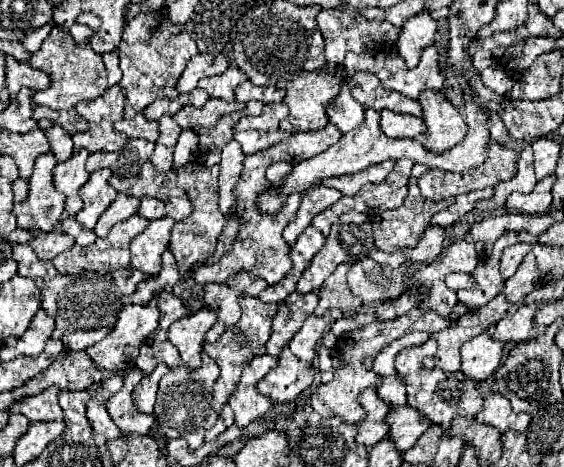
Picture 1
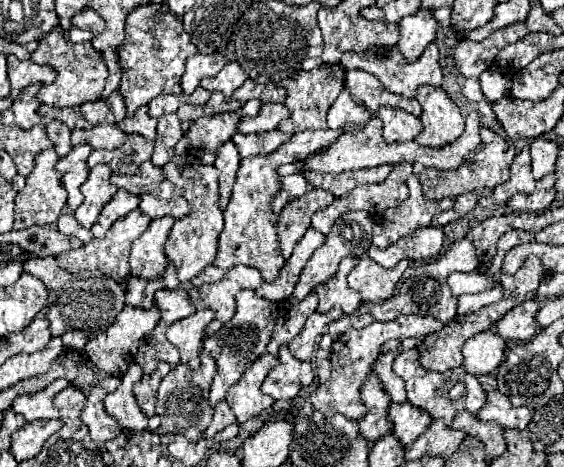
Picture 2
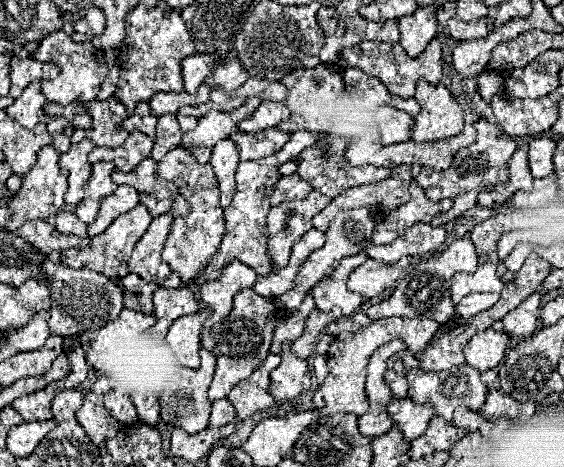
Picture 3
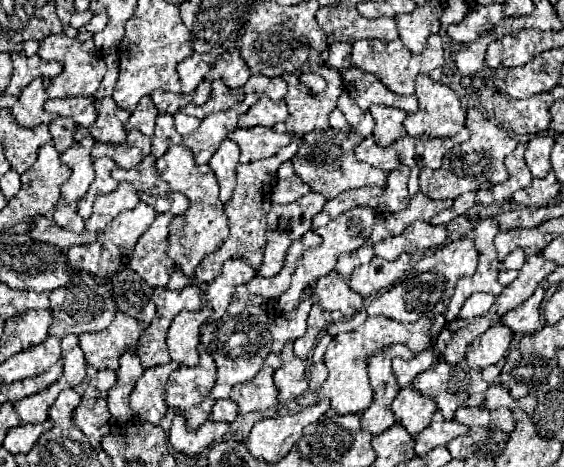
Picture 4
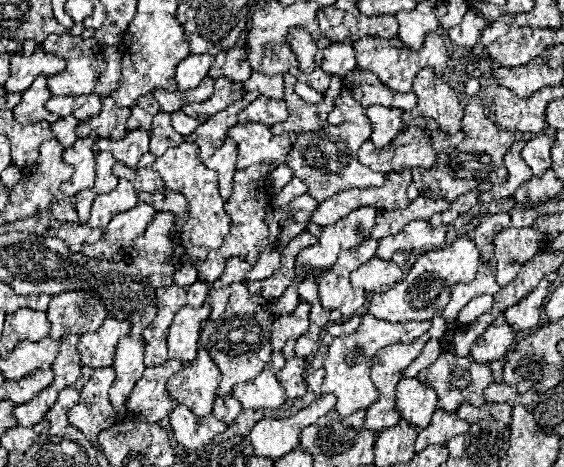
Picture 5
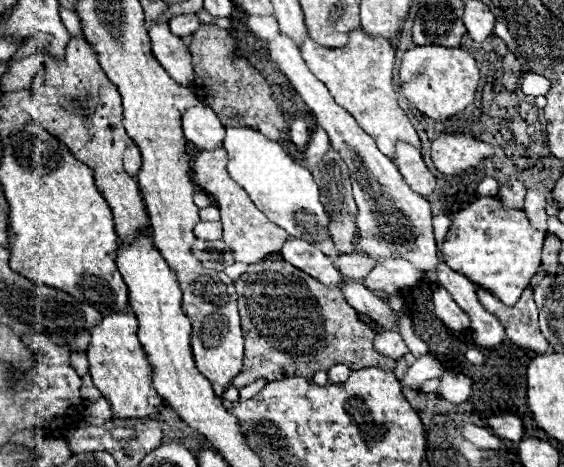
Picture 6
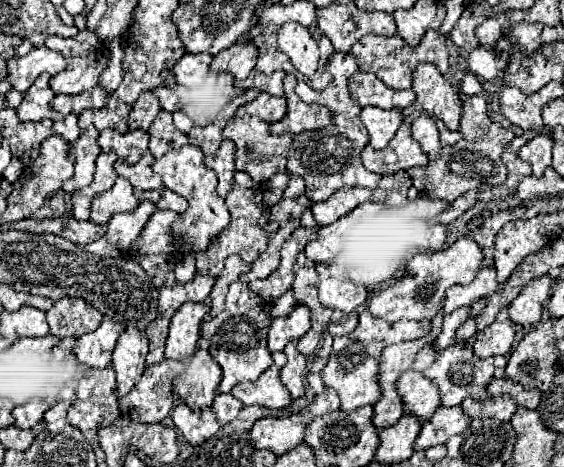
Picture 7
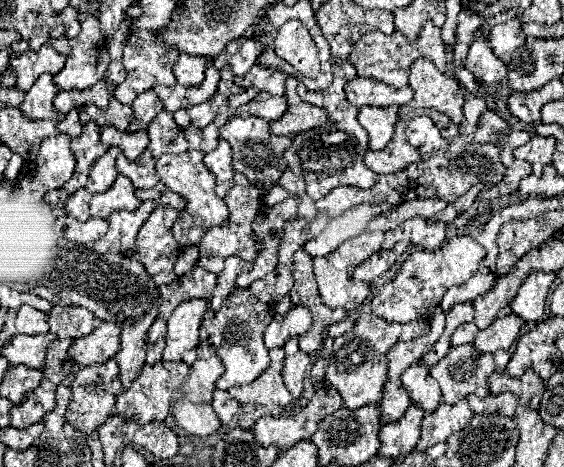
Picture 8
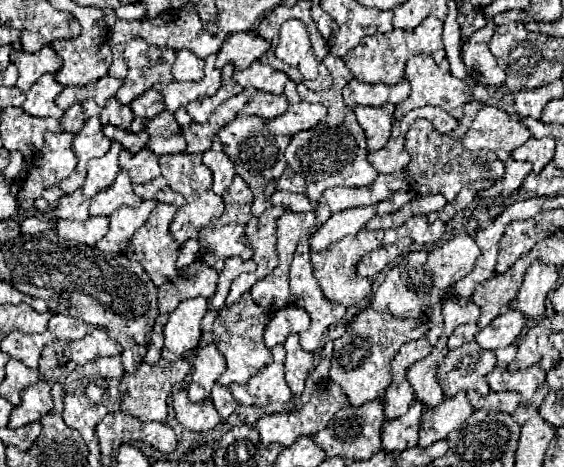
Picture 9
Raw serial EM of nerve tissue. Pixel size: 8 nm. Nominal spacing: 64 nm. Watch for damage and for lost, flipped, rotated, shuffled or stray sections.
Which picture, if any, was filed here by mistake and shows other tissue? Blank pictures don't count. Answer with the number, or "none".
6

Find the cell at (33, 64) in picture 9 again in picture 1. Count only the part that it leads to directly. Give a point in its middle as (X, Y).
(18, 75)

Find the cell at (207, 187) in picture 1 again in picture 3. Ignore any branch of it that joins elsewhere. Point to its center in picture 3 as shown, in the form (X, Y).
(194, 239)

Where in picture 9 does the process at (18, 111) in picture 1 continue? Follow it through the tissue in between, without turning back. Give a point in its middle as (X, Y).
(40, 103)

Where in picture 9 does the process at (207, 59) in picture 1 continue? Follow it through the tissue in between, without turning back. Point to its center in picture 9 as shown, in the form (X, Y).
(188, 68)

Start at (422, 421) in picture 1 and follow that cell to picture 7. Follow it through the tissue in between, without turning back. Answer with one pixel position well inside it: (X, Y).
(421, 396)

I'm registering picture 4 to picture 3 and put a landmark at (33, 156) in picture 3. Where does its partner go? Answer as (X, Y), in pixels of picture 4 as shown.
(33, 156)

